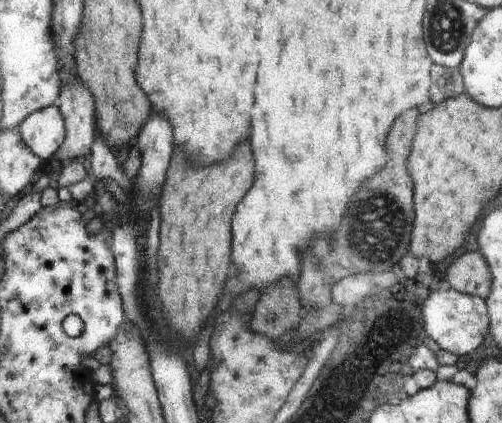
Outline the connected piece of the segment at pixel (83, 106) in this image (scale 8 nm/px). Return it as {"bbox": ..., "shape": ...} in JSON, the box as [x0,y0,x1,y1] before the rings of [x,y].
{"bbox":[54,77,97,160],"shape":[[[75,77],[62,86],[57,101],[64,117],[66,136],[61,149],[54,156],[59,160],[84,159],[91,154],[97,134],[93,94]]]}

